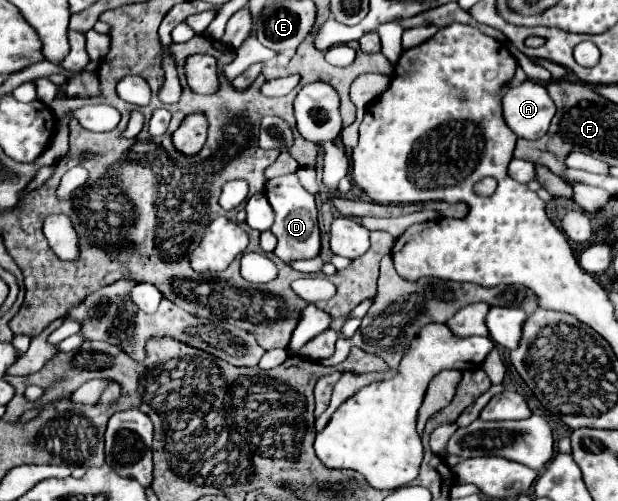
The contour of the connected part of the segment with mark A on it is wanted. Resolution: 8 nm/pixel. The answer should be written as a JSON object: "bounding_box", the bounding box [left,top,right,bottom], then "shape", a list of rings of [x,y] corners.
{"bounding_box":[502,81,556,139],"shape":[[[538,81],[510,85],[502,97],[502,109],[508,127],[524,139],[544,137],[556,113],[554,101]]]}

